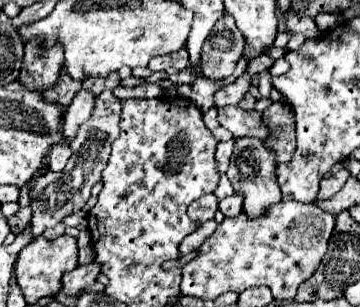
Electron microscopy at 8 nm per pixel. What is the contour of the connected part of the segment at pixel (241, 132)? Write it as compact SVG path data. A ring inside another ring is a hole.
M229 105L219 109L219 123L229 129L235 137L257 137L265 139L269 135L267 127L261 123L259 111L245 111L239 105Z

